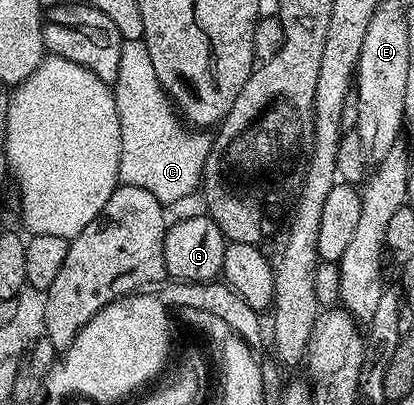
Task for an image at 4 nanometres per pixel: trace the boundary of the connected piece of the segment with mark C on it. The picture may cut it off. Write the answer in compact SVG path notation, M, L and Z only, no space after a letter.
M143 40L125 41L122 47L122 59L118 63L118 79L114 86L116 95L116 114L120 120L122 131L122 155L120 156L120 181L126 185L142 187L142 191L150 191L161 203L180 201L192 192L199 190L204 175L206 155L212 146L212 137L204 131L192 131L182 124L177 110L168 100L168 94L158 83L158 75L154 75L154 63L150 59L148 49Z

